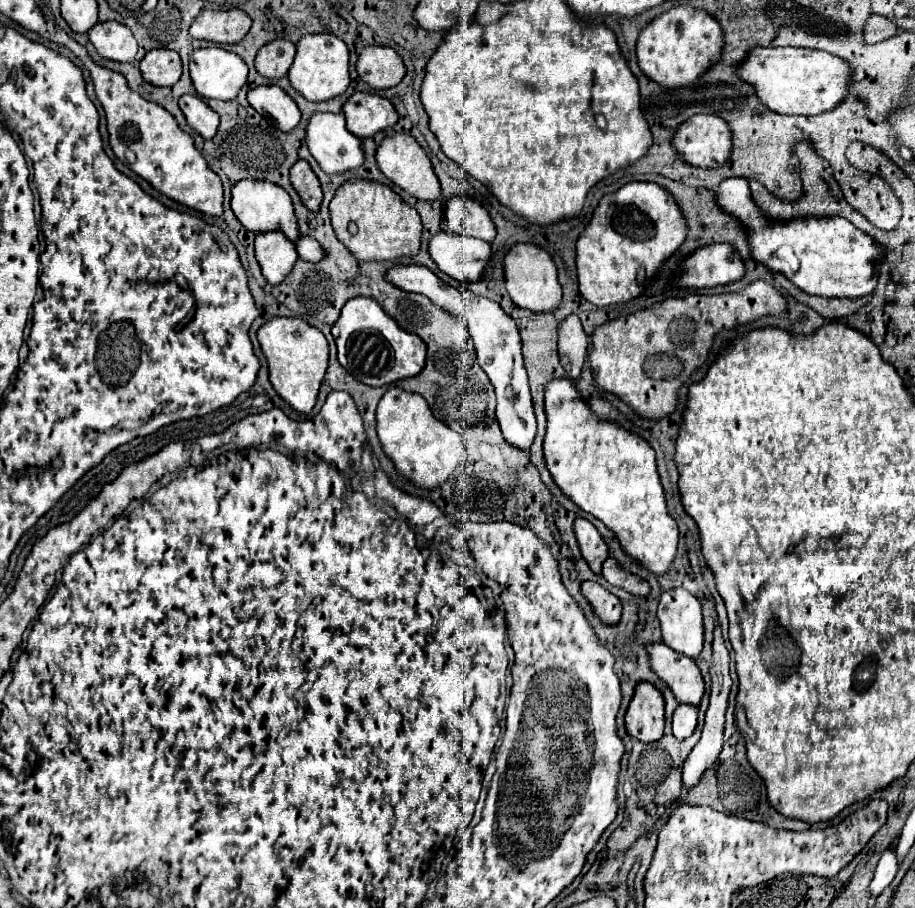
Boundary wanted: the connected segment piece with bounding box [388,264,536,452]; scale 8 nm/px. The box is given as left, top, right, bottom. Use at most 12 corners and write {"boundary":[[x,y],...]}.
{"boundary":[[426,266],[388,280],[468,326],[494,386],[504,440],[536,436],[522,342],[502,306],[444,284]]}

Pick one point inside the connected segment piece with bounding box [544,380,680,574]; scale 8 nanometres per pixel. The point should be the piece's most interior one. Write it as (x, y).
(605, 470)

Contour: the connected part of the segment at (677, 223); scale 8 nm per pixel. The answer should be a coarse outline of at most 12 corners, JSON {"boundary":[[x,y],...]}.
{"boundary":[[654,182],[606,194],[578,240],[580,294],[644,292],[688,224]]}

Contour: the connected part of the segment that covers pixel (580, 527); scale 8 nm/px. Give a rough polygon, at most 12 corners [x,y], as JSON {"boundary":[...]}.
{"boundary":[[586,518],[574,520],[580,552],[594,574],[608,558],[608,546]]}

